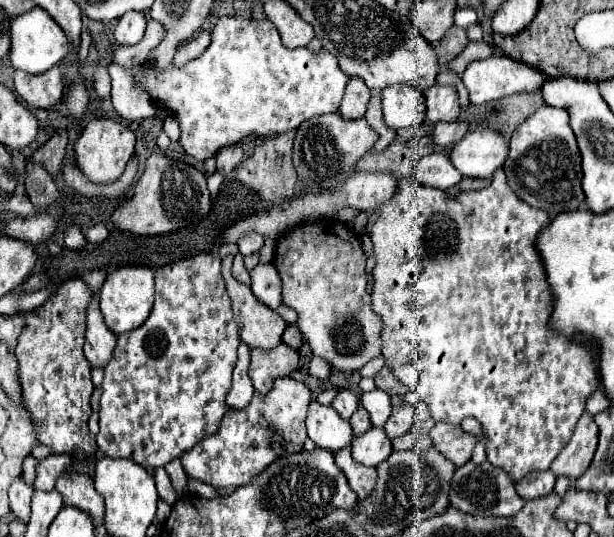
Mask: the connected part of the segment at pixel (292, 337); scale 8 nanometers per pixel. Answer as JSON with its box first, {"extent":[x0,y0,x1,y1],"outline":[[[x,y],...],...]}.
{"extent":[282,325,304,349],"outline":[[[288,325],[286,331],[284,331],[284,335],[282,335],[282,343],[290,345],[290,347],[294,347],[294,349],[300,349],[302,341],[304,341],[304,339],[302,339],[300,329],[298,329],[296,325]]]}

